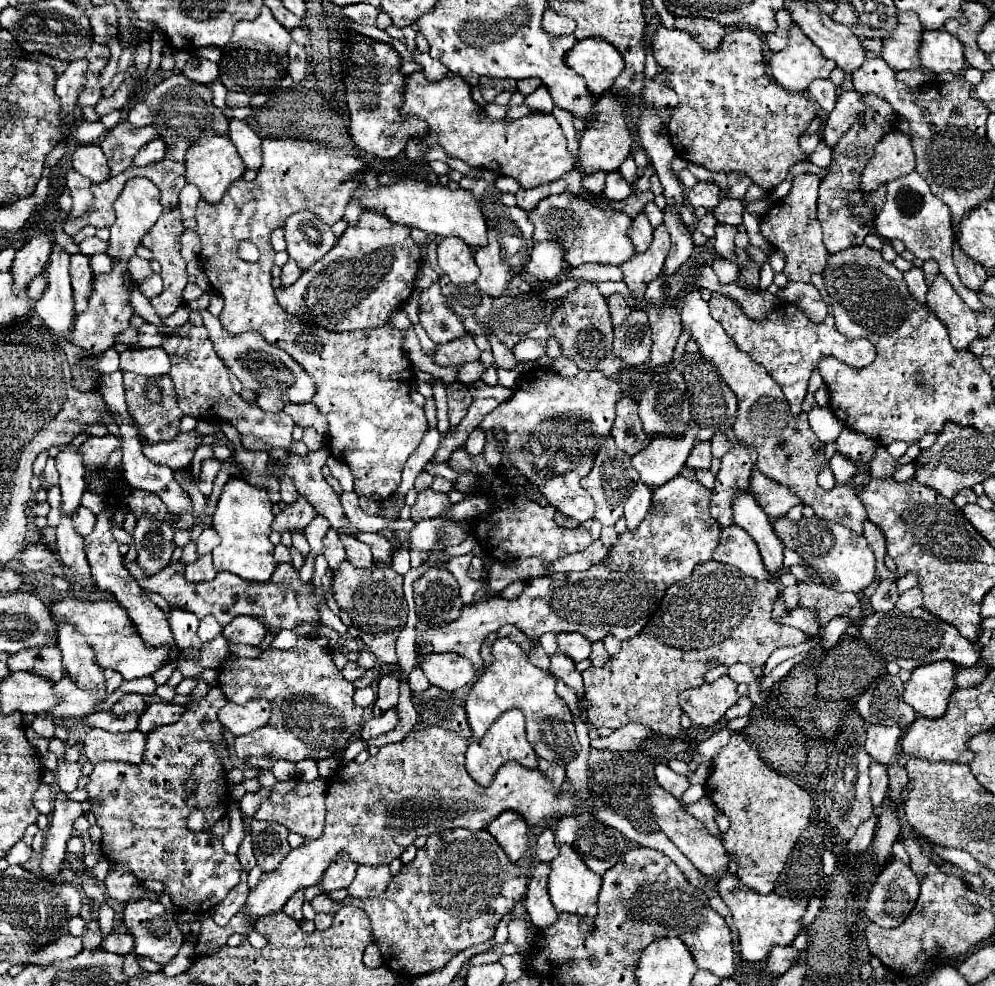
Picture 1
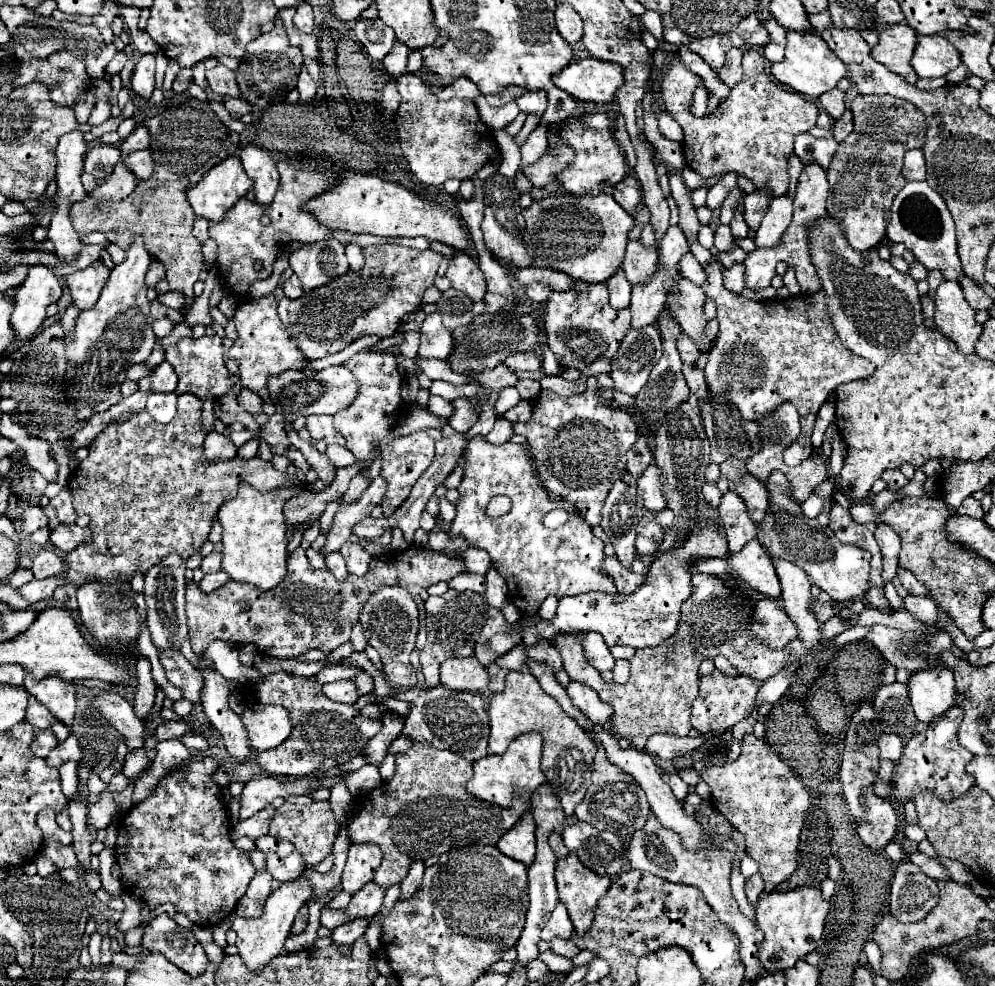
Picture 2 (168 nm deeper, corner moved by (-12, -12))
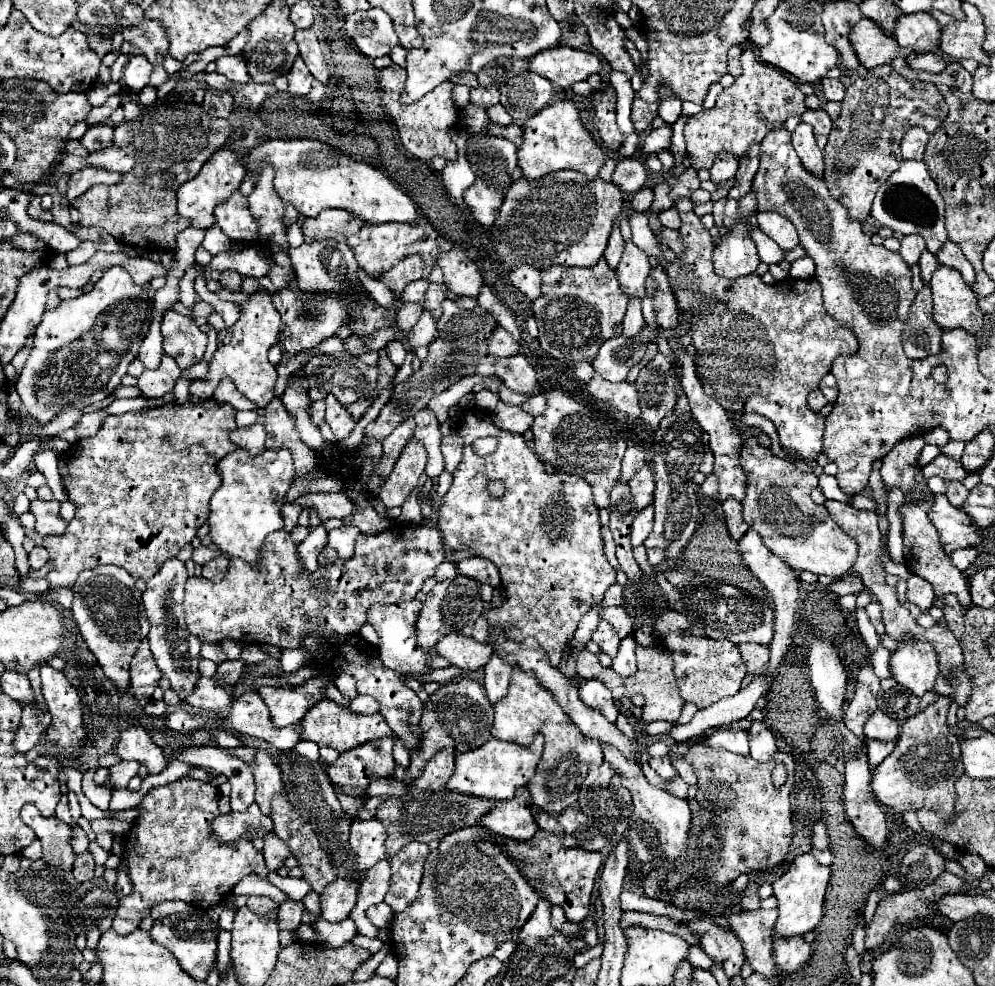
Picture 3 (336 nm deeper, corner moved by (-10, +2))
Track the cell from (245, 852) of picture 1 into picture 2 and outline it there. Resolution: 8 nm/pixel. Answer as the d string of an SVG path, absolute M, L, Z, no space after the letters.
M256 872L246 894L236 904L234 914L240 918L258 918L264 912L264 902L268 894L272 892L270 882L272 882L272 876L268 872Z

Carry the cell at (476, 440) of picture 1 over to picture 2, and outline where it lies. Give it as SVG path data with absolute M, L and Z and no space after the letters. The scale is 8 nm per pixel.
M500 416L500 418L496 420L492 432L486 436L486 440L488 440L490 444L504 444L504 442L508 442L512 436L514 436L512 424L510 424L506 418Z

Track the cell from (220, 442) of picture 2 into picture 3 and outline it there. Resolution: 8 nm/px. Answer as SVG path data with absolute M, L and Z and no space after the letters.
M252 424L250 428L234 428L230 430L230 440L240 448L250 448L250 454L266 450L266 430L262 424Z

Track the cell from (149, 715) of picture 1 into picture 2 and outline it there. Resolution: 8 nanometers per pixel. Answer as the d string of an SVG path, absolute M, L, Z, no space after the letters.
M184 734L184 738L182 738L182 744L186 746L186 748L190 748L190 750L198 750L198 752L206 752L208 748L210 748L210 742L202 736L202 734Z

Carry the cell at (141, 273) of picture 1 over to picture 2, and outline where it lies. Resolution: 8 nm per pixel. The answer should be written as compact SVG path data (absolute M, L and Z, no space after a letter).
M174 290L158 296L158 300L164 304L164 306L170 306L174 310L180 312L180 306L190 306L190 302L184 302L184 294L176 294Z

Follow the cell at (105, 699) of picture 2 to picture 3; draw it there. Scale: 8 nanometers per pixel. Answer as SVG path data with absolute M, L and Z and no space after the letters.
M132 722L120 736L120 742L112 748L116 756L122 760L136 760L148 768L150 774L158 774L166 768L164 750L154 744L152 736L146 732L144 726Z

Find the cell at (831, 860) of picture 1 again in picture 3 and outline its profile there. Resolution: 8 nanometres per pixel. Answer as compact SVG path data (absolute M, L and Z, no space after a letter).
M814 826L814 830L812 830L812 846L814 846L814 848L818 848L818 850L820 850L820 848L830 850L826 826Z

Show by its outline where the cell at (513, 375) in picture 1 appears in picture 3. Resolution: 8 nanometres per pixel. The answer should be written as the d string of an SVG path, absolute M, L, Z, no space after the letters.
M488 388L476 392L476 406L484 412L492 412L496 408L496 404L500 402L500 396Z

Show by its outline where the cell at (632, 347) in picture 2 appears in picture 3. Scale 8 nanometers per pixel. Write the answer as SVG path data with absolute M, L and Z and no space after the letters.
M624 334L614 336L602 344L592 366L606 380L622 382L622 380L626 380L632 366L642 362L642 358L646 356L648 344L650 342L644 342L644 344L640 342L640 334L634 338L628 338Z

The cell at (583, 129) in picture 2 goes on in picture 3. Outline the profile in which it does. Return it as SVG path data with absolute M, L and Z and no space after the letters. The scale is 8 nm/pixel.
M560 100L542 108L536 116L522 124L524 128L524 144L518 150L518 166L522 168L524 176L530 180L538 180L544 174L558 172L558 170L578 170L594 180L608 160L606 150L594 140L592 132L586 128L584 122L584 108L574 100Z

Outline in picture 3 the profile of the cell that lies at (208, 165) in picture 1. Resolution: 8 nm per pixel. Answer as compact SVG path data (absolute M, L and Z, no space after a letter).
M222 148L214 152L214 156L202 166L202 172L194 176L194 180L188 180L178 188L178 214L192 220L192 226L198 228L210 228L214 226L214 208L228 200L230 194L240 186L240 182L246 176L246 168L240 164L238 156L230 148Z

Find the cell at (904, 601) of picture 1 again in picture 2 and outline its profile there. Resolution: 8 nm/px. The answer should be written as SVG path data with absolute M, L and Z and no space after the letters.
M908 594L904 598L904 606L906 610L916 616L918 620L922 620L924 624L936 624L936 618L938 618L938 606L936 602L930 598L930 596L912 596Z

